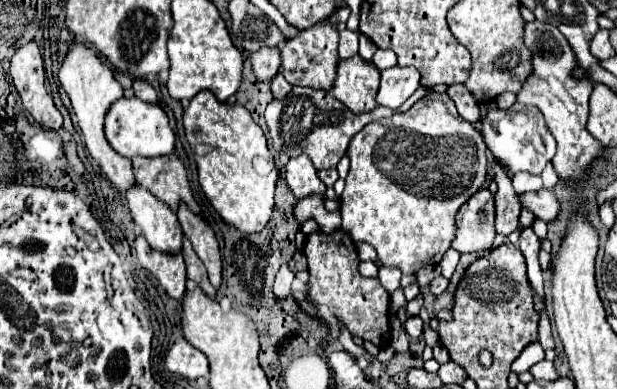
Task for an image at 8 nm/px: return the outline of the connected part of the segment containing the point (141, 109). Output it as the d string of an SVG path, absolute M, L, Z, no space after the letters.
M122 96L118 102L112 104L112 108L106 114L104 132L106 132L110 146L118 154L122 154L124 158L170 156L174 152L174 144L176 144L176 136L174 136L174 130L168 124L166 112L158 104L142 102L136 96L132 96L132 98Z

